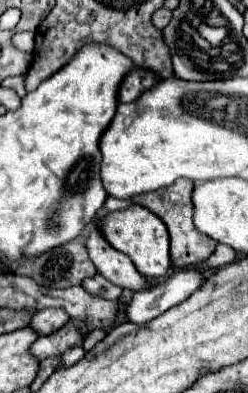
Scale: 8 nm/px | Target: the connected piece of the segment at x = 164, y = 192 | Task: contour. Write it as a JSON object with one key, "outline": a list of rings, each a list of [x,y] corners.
{"outline":[[[177,179],[173,185],[165,187],[165,189],[157,189],[157,193],[143,193],[141,197],[133,197],[133,203],[147,207],[149,211],[153,211],[157,217],[163,219],[163,223],[169,229],[169,239],[171,239],[171,263],[177,269],[185,269],[193,263],[201,263],[205,261],[217,247],[217,243],[209,237],[205,237],[203,233],[199,233],[193,225],[193,201],[191,201],[191,193],[193,193],[195,183],[193,181],[185,181],[185,179]]]}

